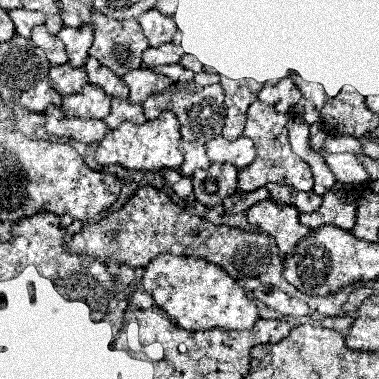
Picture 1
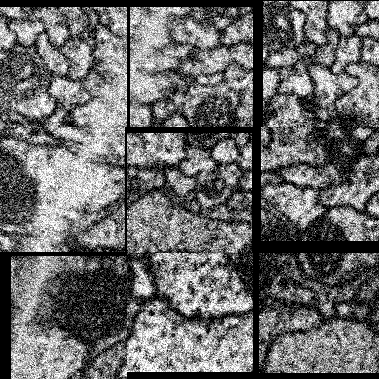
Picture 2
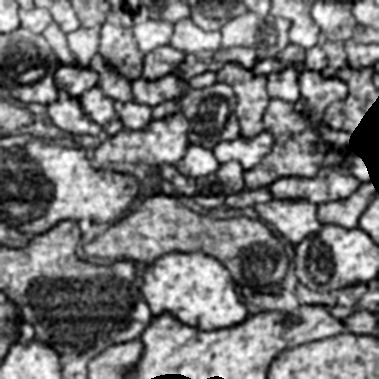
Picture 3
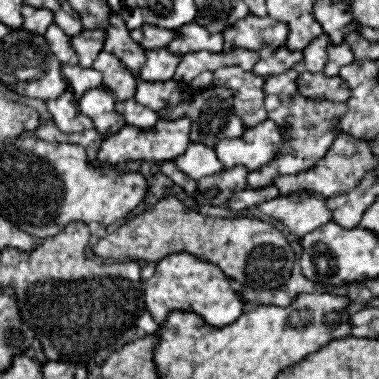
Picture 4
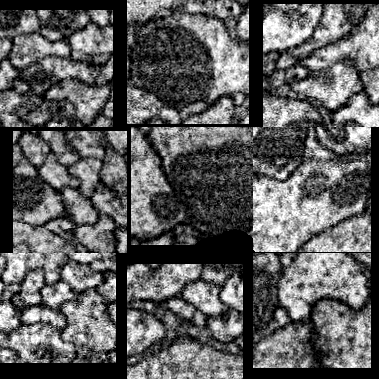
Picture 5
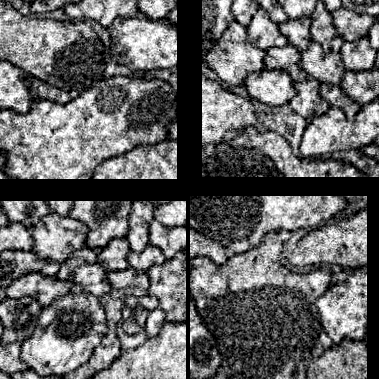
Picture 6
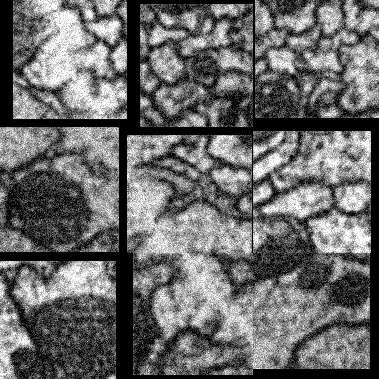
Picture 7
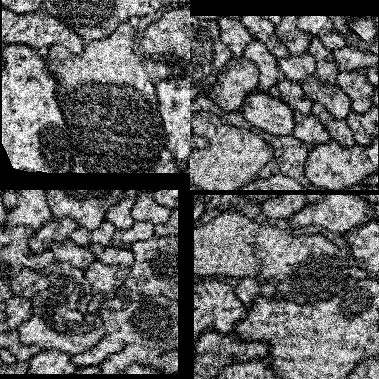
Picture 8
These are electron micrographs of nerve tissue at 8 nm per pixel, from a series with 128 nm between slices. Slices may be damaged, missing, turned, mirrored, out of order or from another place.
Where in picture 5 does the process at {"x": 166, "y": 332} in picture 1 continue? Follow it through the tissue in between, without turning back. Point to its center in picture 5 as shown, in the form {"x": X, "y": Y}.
{"x": 261, "y": 228}

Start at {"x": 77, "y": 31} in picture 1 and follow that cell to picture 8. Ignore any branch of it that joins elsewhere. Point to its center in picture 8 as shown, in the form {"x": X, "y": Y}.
{"x": 297, "y": 69}

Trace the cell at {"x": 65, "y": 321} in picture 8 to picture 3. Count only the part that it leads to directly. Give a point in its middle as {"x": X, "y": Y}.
{"x": 249, "y": 154}

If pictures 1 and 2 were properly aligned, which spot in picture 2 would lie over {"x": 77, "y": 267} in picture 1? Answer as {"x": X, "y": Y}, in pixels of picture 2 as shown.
{"x": 90, "y": 264}

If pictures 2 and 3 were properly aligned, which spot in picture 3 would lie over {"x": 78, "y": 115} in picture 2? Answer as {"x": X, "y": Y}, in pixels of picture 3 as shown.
{"x": 80, "y": 102}

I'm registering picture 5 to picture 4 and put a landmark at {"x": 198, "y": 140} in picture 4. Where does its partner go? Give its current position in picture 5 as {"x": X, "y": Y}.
{"x": 204, "y": 278}

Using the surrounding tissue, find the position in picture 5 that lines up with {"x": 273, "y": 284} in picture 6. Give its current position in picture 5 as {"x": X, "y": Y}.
{"x": 243, "y": 144}

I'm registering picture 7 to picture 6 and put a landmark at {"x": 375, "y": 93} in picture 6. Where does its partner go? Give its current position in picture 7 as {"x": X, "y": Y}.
{"x": 183, "y": 103}

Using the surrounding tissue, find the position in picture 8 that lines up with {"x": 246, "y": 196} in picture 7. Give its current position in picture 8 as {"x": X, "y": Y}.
{"x": 266, "y": 206}

